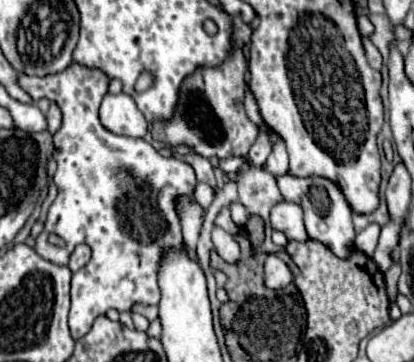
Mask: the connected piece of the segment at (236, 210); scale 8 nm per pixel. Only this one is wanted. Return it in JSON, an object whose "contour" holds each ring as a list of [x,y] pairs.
{"contour":[[[231,202],[229,204],[229,210],[231,210],[231,218],[233,218],[233,222],[237,224],[237,226],[245,226],[245,222],[249,220],[249,214],[247,214],[247,210],[245,210],[245,206],[241,206],[241,202]]]}

